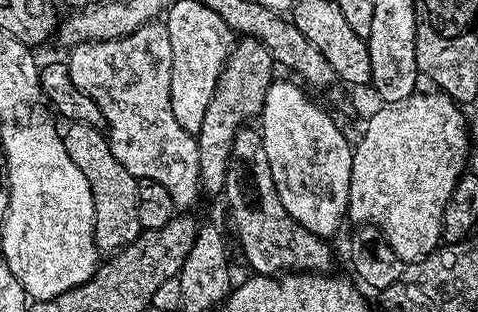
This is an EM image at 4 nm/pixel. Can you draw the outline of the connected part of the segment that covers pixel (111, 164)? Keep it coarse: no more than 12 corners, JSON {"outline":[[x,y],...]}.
{"outline":[[69,123],[62,143],[93,190],[99,231],[124,247],[141,234],[137,179],[107,135]]}

